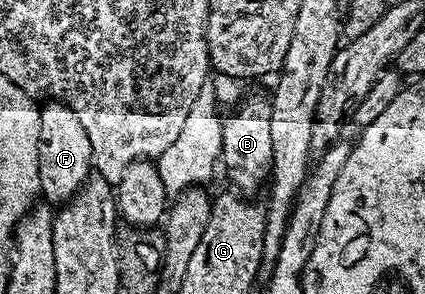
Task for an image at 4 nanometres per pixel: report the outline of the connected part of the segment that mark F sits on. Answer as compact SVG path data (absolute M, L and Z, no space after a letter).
M47 102L39 109L41 134L39 135L39 190L46 203L62 206L71 201L80 186L93 172L93 153L89 134L67 104Z

